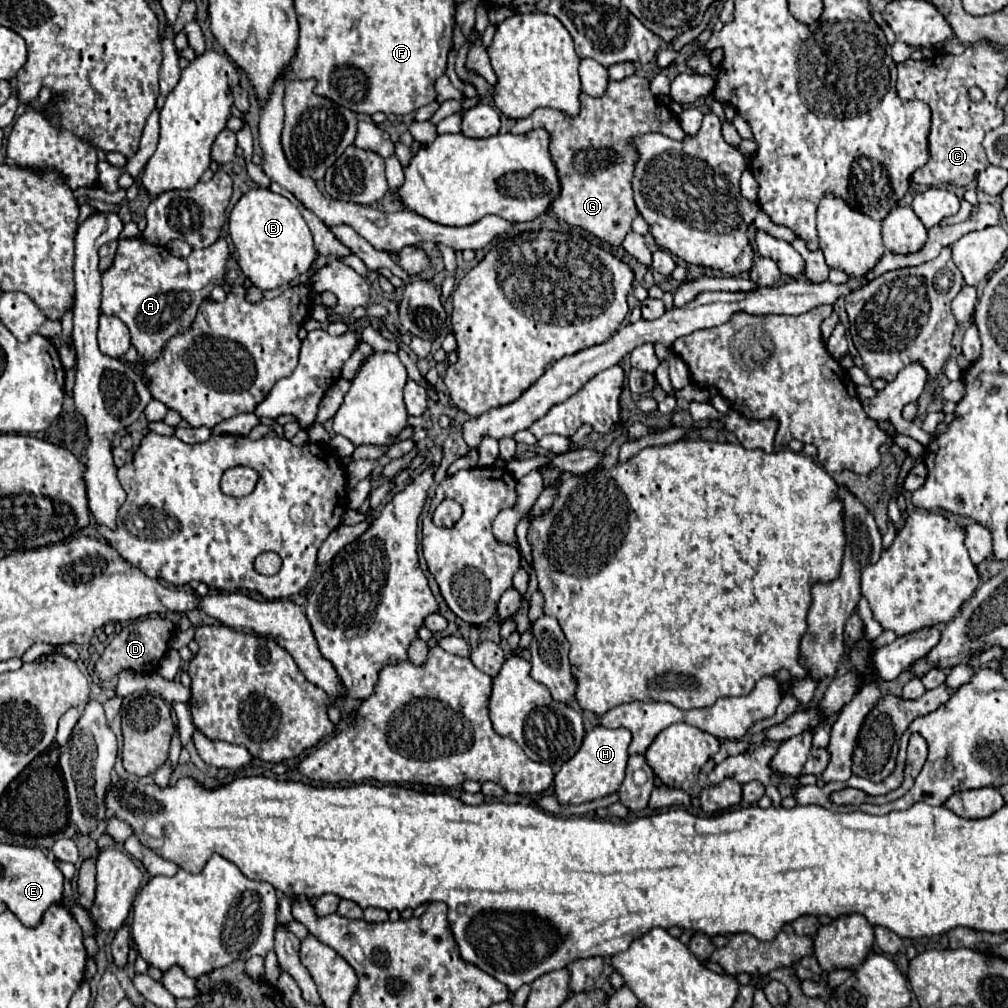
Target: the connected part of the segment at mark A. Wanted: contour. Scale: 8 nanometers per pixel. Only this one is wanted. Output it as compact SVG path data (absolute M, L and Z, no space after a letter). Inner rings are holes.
M143 236L121 238L113 266L101 274L101 310L121 318L131 332L131 344L137 352L147 360L155 360L165 340L189 328L201 300L209 296L215 284L223 282L227 260L229 246L223 238L209 248L193 250L187 258L177 258L167 248L149 244Z

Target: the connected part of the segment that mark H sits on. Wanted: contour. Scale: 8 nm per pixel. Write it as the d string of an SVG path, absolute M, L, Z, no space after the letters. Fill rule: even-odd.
M597 726L589 734L585 734L581 748L577 754L567 760L561 770L555 774L555 794L561 804L583 804L589 800L599 800L605 798L607 794L613 794L619 790L619 786L625 780L625 766L629 758L629 742L631 742L631 732L627 728L605 728Z

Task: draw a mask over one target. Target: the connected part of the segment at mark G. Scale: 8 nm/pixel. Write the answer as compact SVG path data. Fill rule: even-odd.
M629 76L625 80L609 80L603 96L593 98L581 94L581 114L569 118L553 108L537 108L531 116L517 120L513 134L543 128L551 136L549 154L559 176L559 194L551 202L549 212L569 226L583 228L601 242L619 248L625 234L631 232L631 220L637 216L631 194L633 178L633 148L629 140L647 132L661 132L673 140L683 140L685 132L669 106L657 102L649 90L649 80Z

